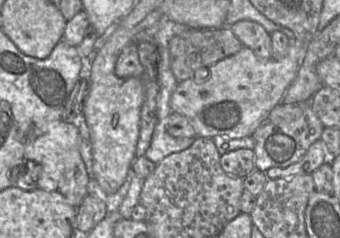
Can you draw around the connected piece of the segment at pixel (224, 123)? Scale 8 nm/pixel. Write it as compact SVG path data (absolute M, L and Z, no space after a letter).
M291 38L286 55L281 59L265 59L243 47L238 53L227 57L204 71L198 71L193 78L178 82L170 100L174 113L186 117L193 126L196 137L212 139L217 136L226 138L251 137L267 121L269 113L281 103L287 89L297 76L300 64L305 56L307 43Z

